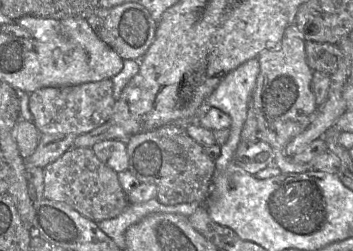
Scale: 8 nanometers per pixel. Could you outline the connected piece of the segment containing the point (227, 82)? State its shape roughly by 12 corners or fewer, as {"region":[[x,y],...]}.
{"region":[[257,58],[226,74],[204,102],[231,118],[214,175],[234,161],[256,88]]}

